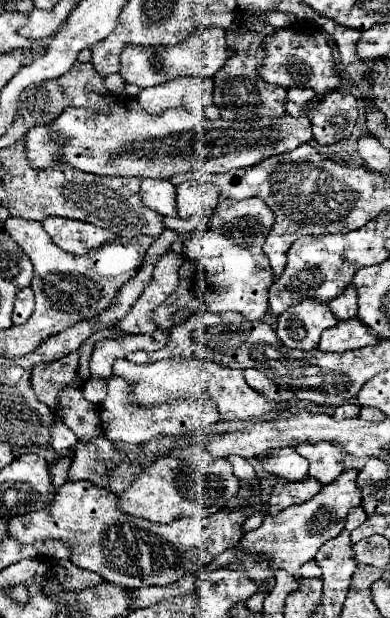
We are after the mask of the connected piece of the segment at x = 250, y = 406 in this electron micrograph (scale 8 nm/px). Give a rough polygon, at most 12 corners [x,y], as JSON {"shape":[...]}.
{"shape":[[206,359],[114,363],[138,405],[206,397],[222,421],[288,409]]}

